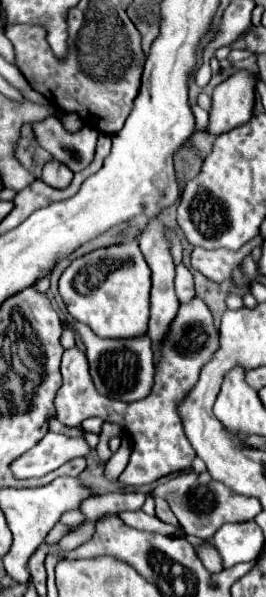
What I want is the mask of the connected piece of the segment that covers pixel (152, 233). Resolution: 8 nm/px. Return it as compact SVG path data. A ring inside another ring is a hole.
M150 219L148 221L148 229L144 231L144 235L140 237L138 245L140 251L144 253L144 259L152 271L152 291L150 291L150 321L148 321L148 335L152 339L152 349L158 357L158 343L160 337L164 337L164 329L168 329L168 321L172 321L172 317L176 315L176 309L180 305L176 293L174 293L174 261L172 255L168 251L168 241L164 239L162 233L164 225L158 219Z

